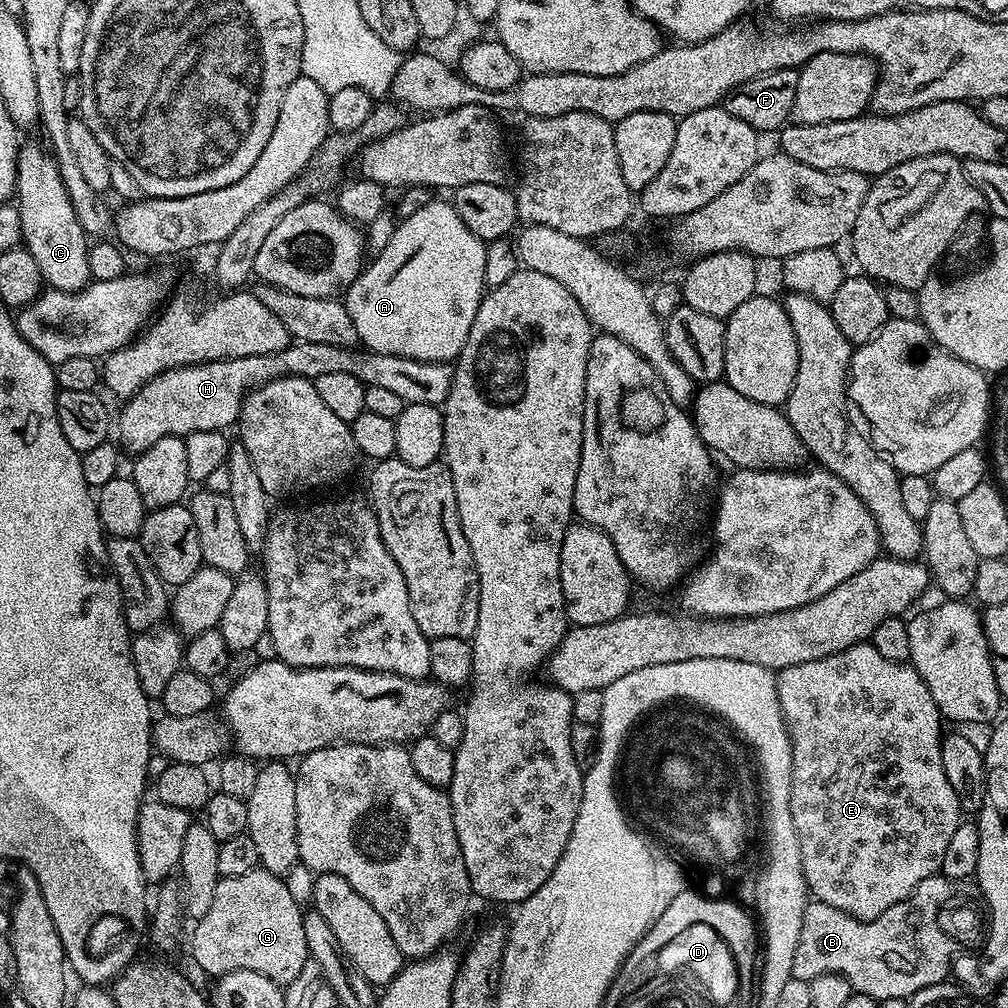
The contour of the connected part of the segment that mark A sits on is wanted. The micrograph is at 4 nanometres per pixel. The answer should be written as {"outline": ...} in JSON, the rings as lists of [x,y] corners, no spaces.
{"outline":[[[433,198],[426,206],[422,206],[422,210],[417,210],[415,214],[410,214],[410,218],[399,221],[394,230],[394,238],[390,238],[390,242],[386,246],[386,250],[382,250],[382,254],[378,254],[372,261],[361,271],[356,277],[353,284],[349,284],[343,293],[342,299],[346,310],[350,314],[350,318],[354,322],[354,330],[358,330],[358,338],[360,344],[367,351],[381,352],[382,354],[394,354],[402,358],[414,358],[422,362],[442,362],[447,364],[455,361],[460,355],[462,346],[466,346],[466,338],[470,334],[470,326],[474,326],[474,314],[478,314],[478,306],[484,298],[486,285],[484,275],[486,274],[486,244],[485,241],[479,240],[472,231],[466,226],[466,222],[462,222],[462,218],[458,218],[455,207],[451,203],[448,204],[440,198]]]}

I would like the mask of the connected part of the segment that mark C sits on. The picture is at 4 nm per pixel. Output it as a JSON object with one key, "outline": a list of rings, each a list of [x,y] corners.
{"outline":[[[21,143],[16,163],[16,195],[14,203],[22,218],[22,244],[40,271],[40,279],[48,288],[77,292],[92,280],[88,250],[90,237],[82,230],[78,214],[66,194],[62,174],[47,147]]]}

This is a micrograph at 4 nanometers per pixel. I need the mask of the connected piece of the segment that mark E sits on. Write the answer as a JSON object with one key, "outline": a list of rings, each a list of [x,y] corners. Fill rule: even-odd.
{"outline":[[[871,642],[855,644],[841,652],[818,658],[814,662],[802,662],[798,666],[783,668],[775,673],[780,713],[788,725],[788,737],[792,743],[792,777],[790,778],[790,814],[794,818],[794,830],[798,834],[798,846],[802,854],[802,870],[813,897],[834,910],[842,910],[859,920],[873,920],[878,914],[886,914],[890,906],[898,906],[912,895],[926,878],[937,875],[942,857],[954,830],[962,823],[962,809],[958,794],[946,778],[942,762],[942,717],[926,682],[916,673],[911,663],[900,663],[883,657]]]}

